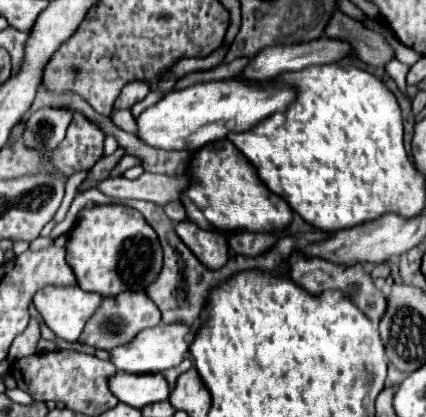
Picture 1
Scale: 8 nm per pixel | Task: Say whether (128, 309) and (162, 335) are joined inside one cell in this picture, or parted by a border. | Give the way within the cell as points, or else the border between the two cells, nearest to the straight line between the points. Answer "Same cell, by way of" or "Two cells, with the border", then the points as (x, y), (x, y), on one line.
Two cells, with the border (109, 351), (116, 346), (131, 342), (134, 336), (142, 330), (154, 328), (154, 326), (159, 326), (161, 323)

